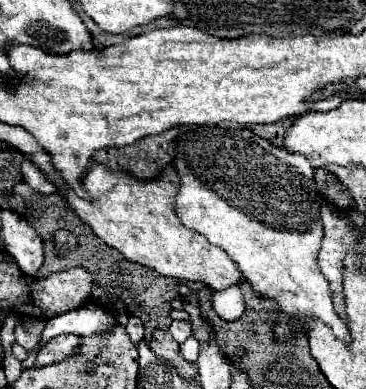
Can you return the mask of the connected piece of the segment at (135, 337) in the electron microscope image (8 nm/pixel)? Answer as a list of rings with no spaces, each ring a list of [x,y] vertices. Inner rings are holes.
[[[130,316],[128,326],[126,326],[126,332],[128,332],[128,336],[130,336],[130,340],[134,344],[142,342],[144,340],[144,324],[142,324],[142,320],[138,320],[136,316]]]

